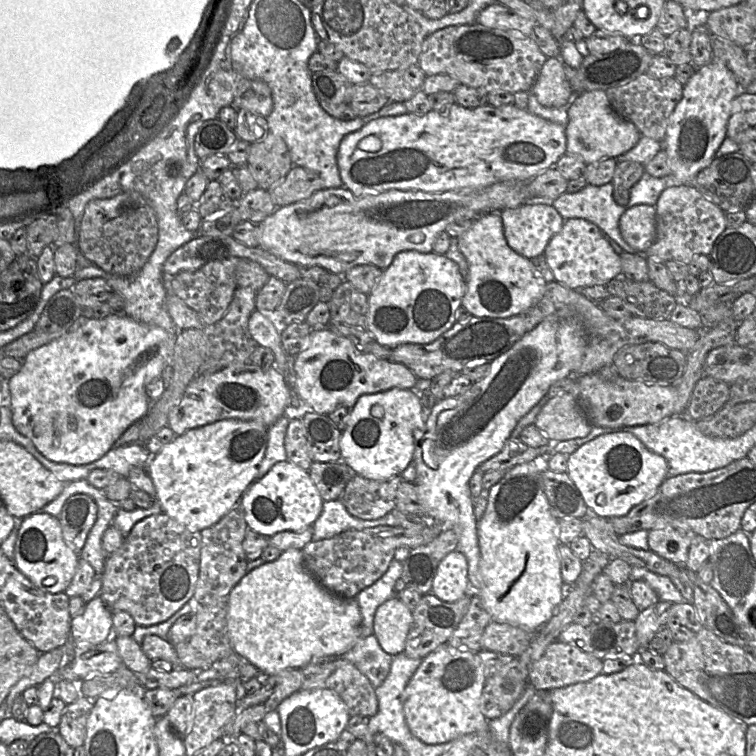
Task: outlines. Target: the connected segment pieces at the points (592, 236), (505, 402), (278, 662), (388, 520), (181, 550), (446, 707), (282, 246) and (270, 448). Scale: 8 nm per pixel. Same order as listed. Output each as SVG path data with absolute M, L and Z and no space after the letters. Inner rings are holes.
M584 219L565 220L561 230L549 241L543 256L553 273L554 281L575 291L606 284L622 276L620 256L604 238L604 232Z
M545 319L544 321L539 323L533 330L523 336L518 342L516 342L509 350L491 361L489 363L489 371L483 379L476 383L473 383L471 387L461 395L452 398L443 398L442 400L436 402L435 405L431 408L430 414L426 418L425 432L422 435L421 439L416 443L414 452L414 462L416 464L417 471L414 483L417 488L419 501L426 515L441 523L442 526L445 526L446 530L453 528L456 531L459 537L457 550L462 552L466 556L468 561L470 591L472 590L473 592L478 592L482 588L482 578L480 572L481 552L478 538L478 521L476 520L474 514L473 499L469 491L469 480L483 462L495 456L502 450L505 442L510 438L511 433L519 420L524 417L547 394L552 384L569 376L573 376L574 379L578 377L575 375L575 371L581 363L585 348L585 334L576 322L562 319Z
M290 548L273 562L247 572L228 595L227 629L234 652L270 676L285 669L301 669L312 660L350 651L362 637L362 615L355 598L347 599L324 589L304 565L302 549Z
M341 500L324 501L321 514L314 523L312 541L332 538L347 530L364 530L377 526L399 527L392 513L376 520L362 520L352 516Z
M165 513L151 515L136 523L124 537L121 546L110 554L100 576L100 597L111 611L125 611L139 626L165 622L182 608L193 596L200 568L202 537L192 532Z
M441 644L425 658L404 691L404 715L411 733L426 744L441 744L466 734L490 736L488 720L481 710L486 681L477 652Z
M498 182L482 189L460 189L438 193L391 190L380 194L355 195L345 187L323 189L310 198L277 208L259 226L260 247L296 266L319 266L344 275L360 265L373 265L382 271L392 263L396 254L404 251L430 253L437 236L448 224L460 219L475 219L486 213L514 209L524 203L524 184L527 182Z
M283 415L268 427L267 448L257 478L263 477L276 463L288 459L285 449L285 436L289 422L290 420Z

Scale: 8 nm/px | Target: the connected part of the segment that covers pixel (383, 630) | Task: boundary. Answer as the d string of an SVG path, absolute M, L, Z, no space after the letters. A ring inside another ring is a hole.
M393 597L376 610L374 635L381 647L392 656L404 652L412 624L412 611L397 597Z

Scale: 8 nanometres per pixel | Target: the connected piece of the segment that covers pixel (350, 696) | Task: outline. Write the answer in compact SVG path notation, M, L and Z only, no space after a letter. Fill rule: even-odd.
M343 659L326 664L320 673L305 677L301 689L331 689L344 701L351 716L373 717L378 711L375 687L351 662Z

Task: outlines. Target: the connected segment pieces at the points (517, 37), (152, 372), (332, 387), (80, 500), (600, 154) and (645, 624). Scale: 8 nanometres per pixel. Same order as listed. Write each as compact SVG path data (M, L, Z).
M480 24L449 26L426 37L418 59L426 74L448 75L460 85L486 93L529 92L548 58L529 37L516 30L489 28Z
M125 314L111 315L103 319L87 320L75 331L69 332L67 335L31 351L24 358L19 372L7 380L10 391L10 409L15 428L22 435L28 437L37 450L51 461L71 465L85 465L102 458L114 447L116 441L129 426L147 415L151 401L146 395L146 387L151 381L161 378L162 371L166 365L171 365L175 338L176 335L169 334L163 328L137 322Z
M328 328L311 332L305 350L295 357L295 372L295 391L320 415L329 415L340 407L352 409L365 394L392 388L412 390L418 380L405 365L360 352L349 339Z
M86 494L69 497L61 510L59 521L65 542L79 554L97 519L97 505Z
M603 90L575 93L568 105L568 123L565 126L566 150L591 164L618 156L631 150L639 142L641 133L637 127L619 116L612 108Z
M659 601L640 612L635 623L641 649L647 649L655 634L666 626L673 604L668 601Z

